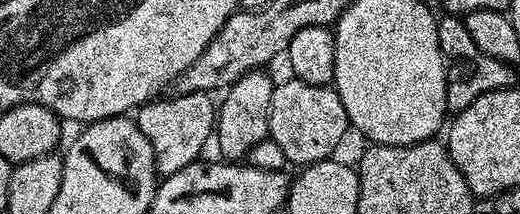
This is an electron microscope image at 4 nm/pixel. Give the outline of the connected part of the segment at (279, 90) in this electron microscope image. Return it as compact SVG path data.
M292 76L289 82L277 81L273 88L273 96L270 98L269 106L269 130L268 138L278 148L282 148L285 159L289 163L297 162L297 167L311 166L314 162L323 162L331 159L332 154L340 146L344 133L349 133L350 123L346 116L346 108L342 108L342 100L338 92L331 86L315 86L306 84L302 79Z

